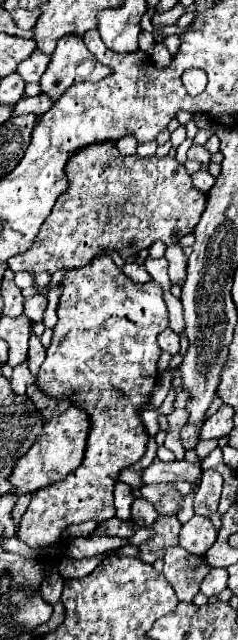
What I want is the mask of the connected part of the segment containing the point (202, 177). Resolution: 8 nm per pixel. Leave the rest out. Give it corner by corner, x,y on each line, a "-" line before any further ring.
199,170
199,172
195,172
191,178
193,178
193,186
195,186
197,190
205,192
205,194
209,194
209,190
211,190
211,186
213,186
213,182
215,182
215,178
213,178
207,170

